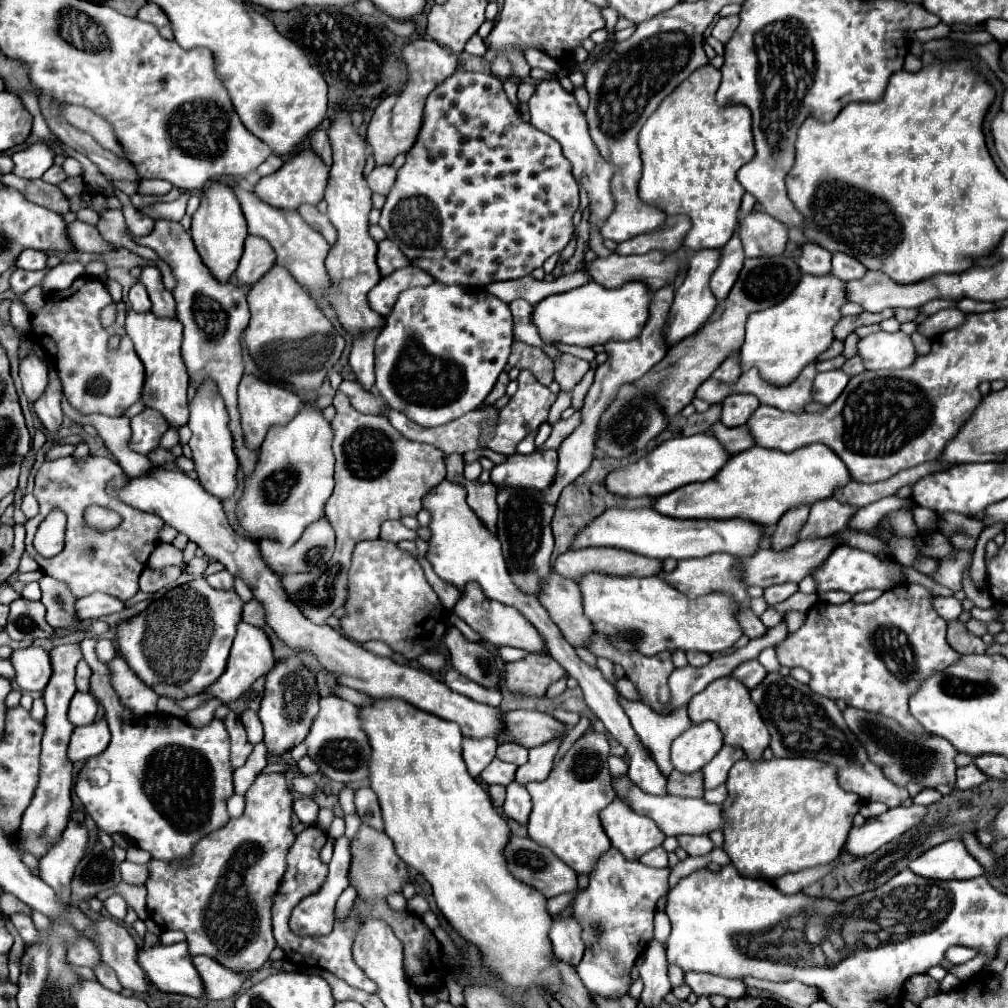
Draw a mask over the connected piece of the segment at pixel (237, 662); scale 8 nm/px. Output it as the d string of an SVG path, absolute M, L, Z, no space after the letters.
M239 622L237 624L237 636L235 636L235 642L233 642L233 648L231 648L231 656L229 656L229 664L227 664L227 670L223 672L223 676L213 684L209 686L209 690L205 692L211 692L215 694L223 704L229 704L229 702L235 702L243 696L249 694L251 690L251 684L261 678L261 676L267 676L275 666L275 658L273 658L273 650L271 650L271 644L269 644L269 638L265 636L265 632L261 628L255 628L247 622Z

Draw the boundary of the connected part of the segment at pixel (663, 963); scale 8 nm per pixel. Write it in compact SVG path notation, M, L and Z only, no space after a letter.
M651 940L643 952L643 964L639 966L639 974L645 984L641 1002L645 1002L645 1006L657 1006L671 990L667 968L669 964L665 958L665 944Z

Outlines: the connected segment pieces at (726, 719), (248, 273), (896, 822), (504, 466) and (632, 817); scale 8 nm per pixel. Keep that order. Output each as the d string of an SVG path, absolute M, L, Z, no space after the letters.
M731 676L719 678L715 682L711 682L703 692L699 692L691 702L689 702L689 718L693 724L701 724L701 722L715 722L719 726L719 730L723 732L723 742L727 746L737 746L745 752L745 758L751 762L761 760L765 748L769 746L769 732L765 722L759 716L757 706L753 706L751 698L749 698L749 690L745 686L741 686L741 682L737 682Z
M247 236L245 240L245 250L239 262L239 268L235 270L235 276L239 282L253 286L259 282L275 264L275 252L259 236Z
M897 806L889 808L885 814L871 818L865 822L865 826L857 828L853 826L845 844L845 852L855 856L871 854L873 850L881 848L883 844L899 838L905 834L905 830L911 830L927 816L927 806Z
M541 450L527 456L511 454L505 462L495 464L491 482L495 486L549 488L557 474L557 450Z
M615 798L601 810L601 824L607 828L611 846L629 860L639 860L645 852L661 846L665 840L665 834L653 820L629 810L621 798Z

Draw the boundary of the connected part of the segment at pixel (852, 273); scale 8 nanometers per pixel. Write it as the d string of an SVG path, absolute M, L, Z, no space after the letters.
M833 254L833 274L843 282L851 282L865 276L865 266L847 254Z

